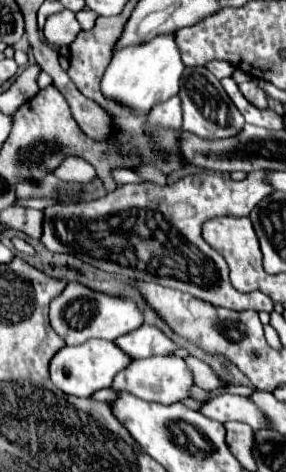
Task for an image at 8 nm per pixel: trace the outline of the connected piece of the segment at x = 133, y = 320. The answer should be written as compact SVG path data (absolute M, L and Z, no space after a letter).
M69 282L65 286L65 290L51 302L49 320L51 320L51 328L69 346L83 344L95 336L101 340L115 340L117 336L123 336L143 324L141 312L135 302L131 302L127 298L113 298L113 296L105 296L101 292L93 292L77 282Z

